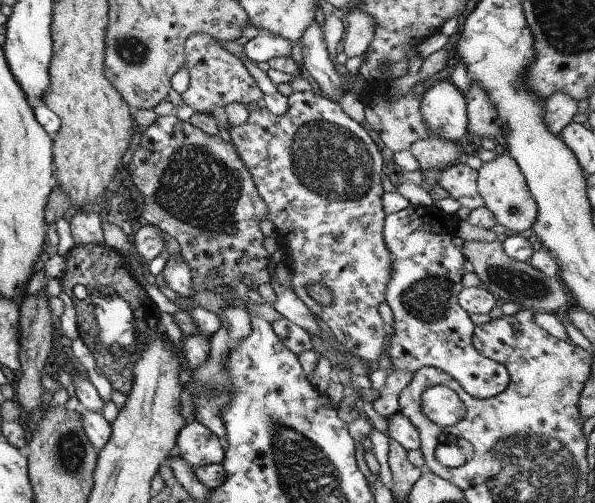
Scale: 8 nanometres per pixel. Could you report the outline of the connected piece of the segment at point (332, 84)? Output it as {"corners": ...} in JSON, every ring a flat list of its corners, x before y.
{"corners":[[316,19,303,32,299,41,302,45,302,66,309,72,319,91,337,104,344,91,341,89,340,75,329,60,323,30]]}

